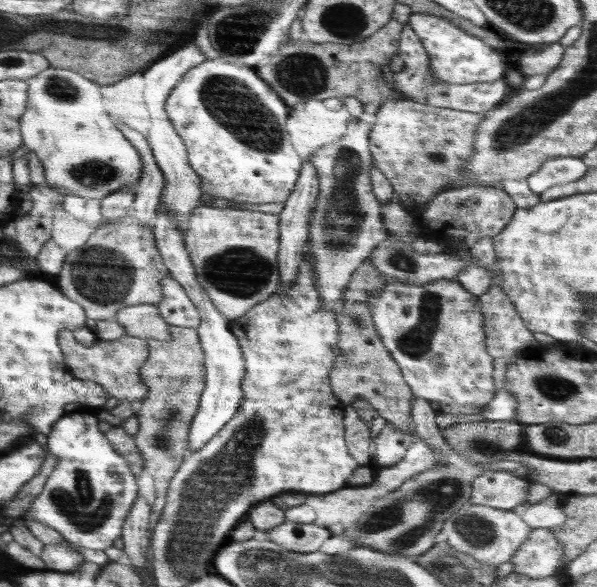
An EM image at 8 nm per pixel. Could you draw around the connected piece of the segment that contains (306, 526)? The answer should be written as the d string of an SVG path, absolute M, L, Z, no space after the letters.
M284 520L282 524L266 530L270 541L296 553L312 553L318 551L320 546L333 530L312 523L294 523Z

